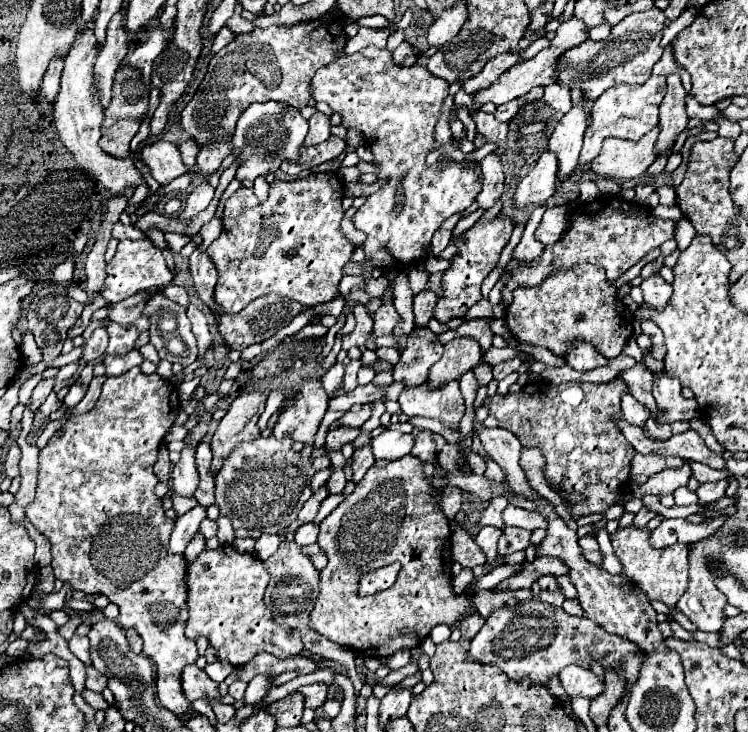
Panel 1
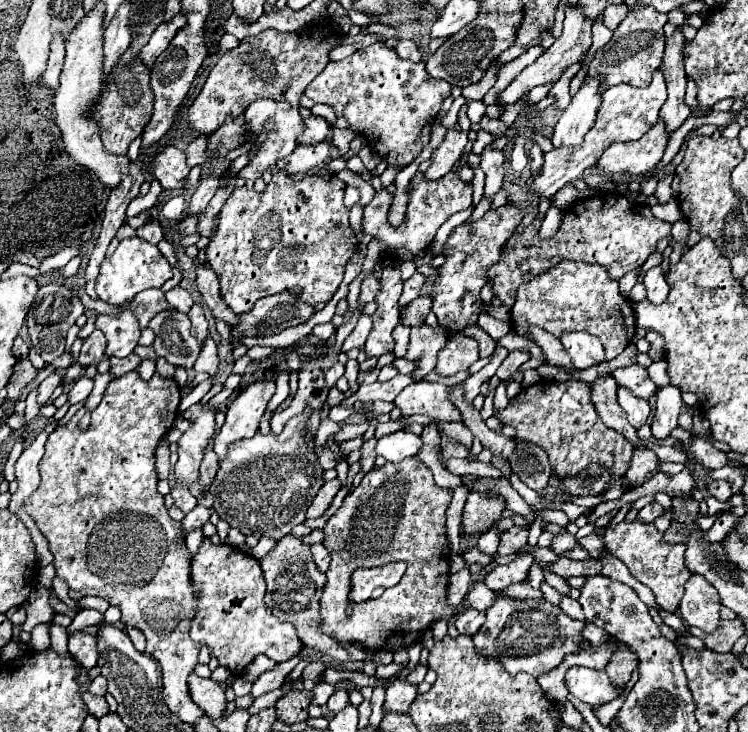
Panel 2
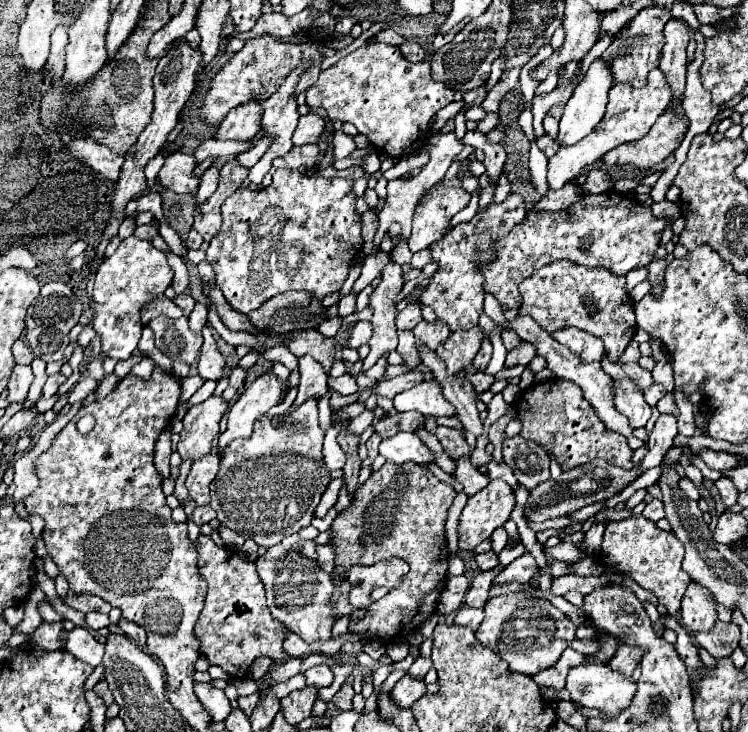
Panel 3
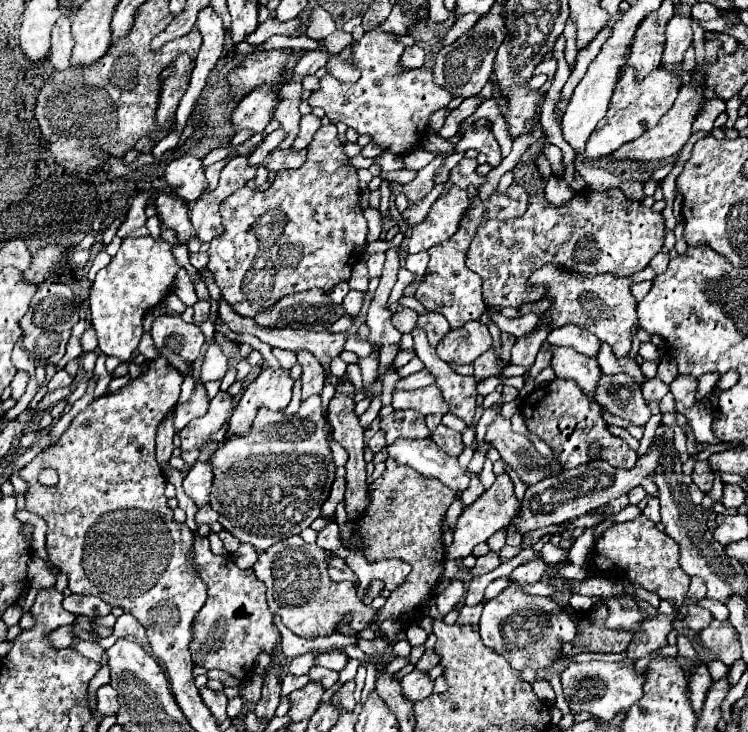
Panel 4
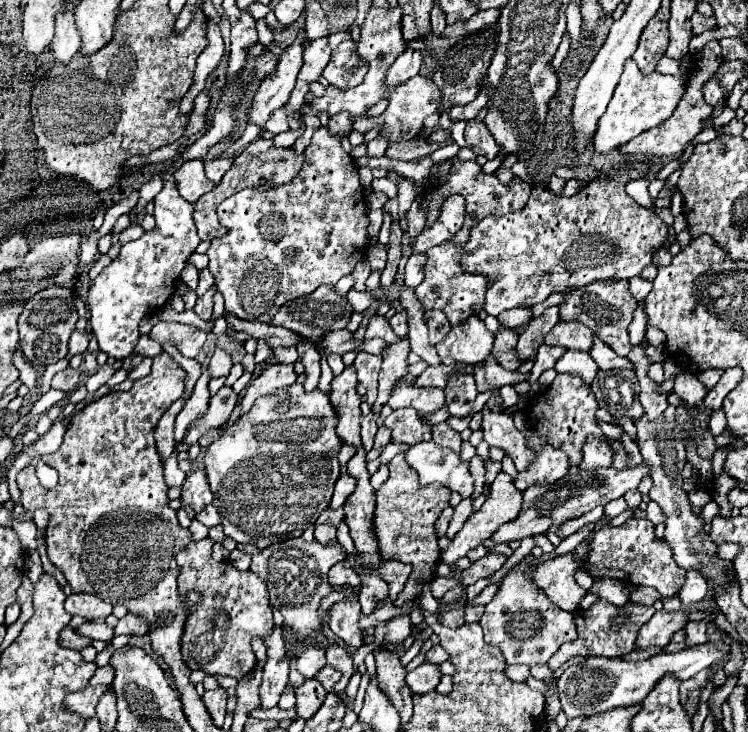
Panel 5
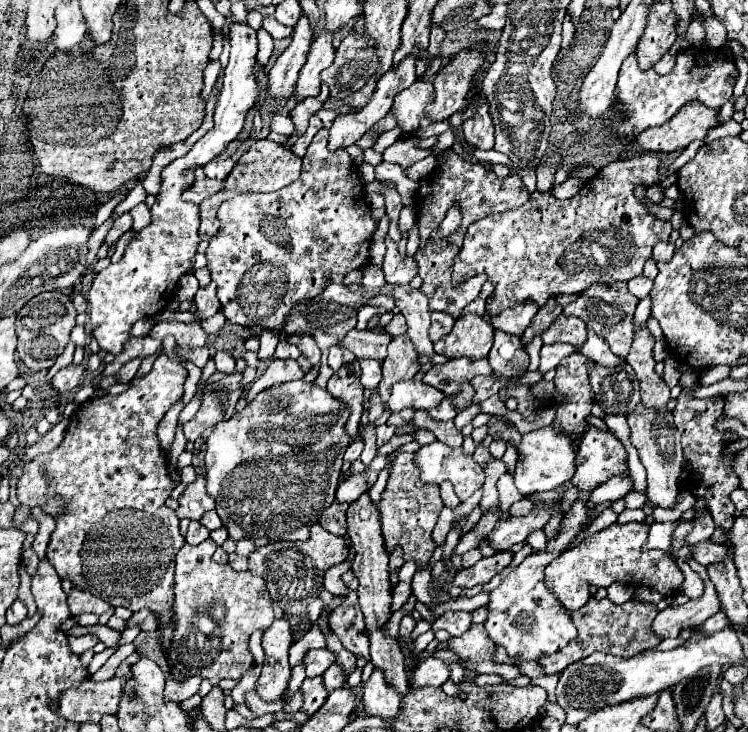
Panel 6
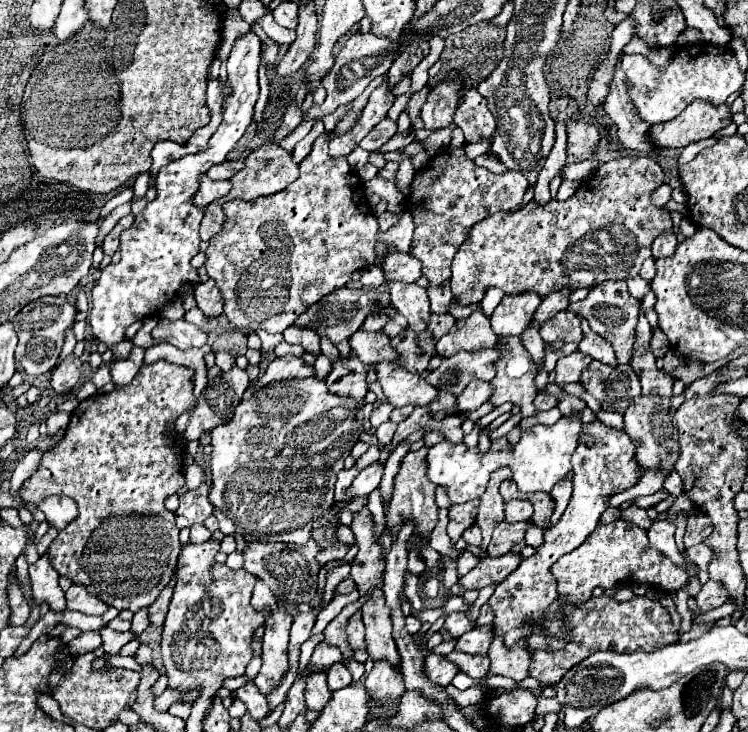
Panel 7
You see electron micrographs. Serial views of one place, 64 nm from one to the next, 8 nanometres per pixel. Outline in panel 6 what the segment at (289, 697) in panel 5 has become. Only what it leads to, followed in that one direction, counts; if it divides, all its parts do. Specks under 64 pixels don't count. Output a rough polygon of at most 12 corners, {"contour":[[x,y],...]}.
{"contour":[[303,661],[291,671],[283,705],[300,689],[306,673]]}

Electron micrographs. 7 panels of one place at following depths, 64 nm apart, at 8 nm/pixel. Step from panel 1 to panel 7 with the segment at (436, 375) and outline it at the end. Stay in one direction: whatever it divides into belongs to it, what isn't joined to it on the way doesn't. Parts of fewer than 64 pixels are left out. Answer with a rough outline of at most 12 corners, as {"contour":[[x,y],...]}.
{"contour":[[478,310],[456,320],[436,342],[436,354],[494,348],[496,334]]}

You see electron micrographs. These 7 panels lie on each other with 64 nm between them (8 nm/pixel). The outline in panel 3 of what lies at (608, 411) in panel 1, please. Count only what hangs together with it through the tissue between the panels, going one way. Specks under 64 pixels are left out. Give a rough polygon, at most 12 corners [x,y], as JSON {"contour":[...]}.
{"contour":[[578,384],[524,390],[520,436],[562,472],[592,458],[632,468],[626,438],[608,430]]}

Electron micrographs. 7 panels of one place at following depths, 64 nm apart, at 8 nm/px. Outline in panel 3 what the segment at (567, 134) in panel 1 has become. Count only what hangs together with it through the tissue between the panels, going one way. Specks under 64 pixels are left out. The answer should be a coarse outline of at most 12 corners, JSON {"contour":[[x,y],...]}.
{"contour":[[594,60],[560,118],[556,144],[578,144],[602,120],[614,86]]}

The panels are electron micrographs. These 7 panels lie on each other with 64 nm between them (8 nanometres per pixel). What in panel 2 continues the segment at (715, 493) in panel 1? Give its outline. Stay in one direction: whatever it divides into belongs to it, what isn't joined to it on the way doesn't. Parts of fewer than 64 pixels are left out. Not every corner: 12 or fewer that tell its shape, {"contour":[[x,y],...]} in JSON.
{"contour":[[726,480],[706,486],[710,496],[726,502],[732,496]]}

